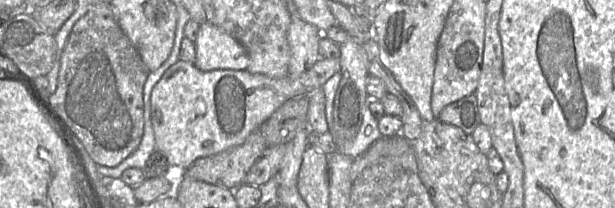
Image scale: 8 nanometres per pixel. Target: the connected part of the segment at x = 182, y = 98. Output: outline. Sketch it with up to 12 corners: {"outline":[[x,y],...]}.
{"outline":[[178,60],[151,93],[156,149],[188,169],[244,143],[284,103],[296,79]]}

